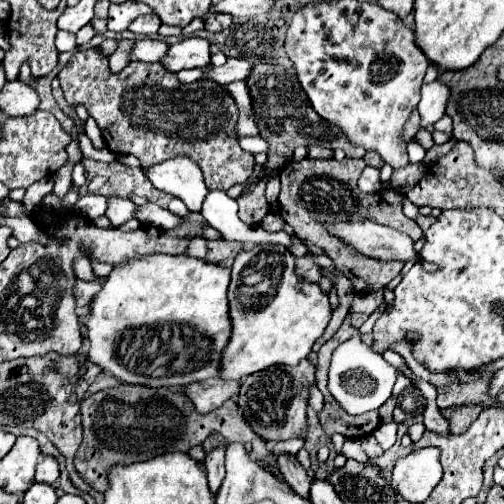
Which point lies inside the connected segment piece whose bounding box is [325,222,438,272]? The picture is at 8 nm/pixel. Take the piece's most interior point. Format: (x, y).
(372, 240)

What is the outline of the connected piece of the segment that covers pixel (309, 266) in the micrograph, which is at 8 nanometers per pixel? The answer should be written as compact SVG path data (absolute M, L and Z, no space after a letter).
M307 254L305 258L299 258L299 260L295 262L295 272L299 272L299 278L301 278L301 280L307 280L307 282L317 282L317 280L321 278L319 266L313 264L313 260L311 260L309 254Z

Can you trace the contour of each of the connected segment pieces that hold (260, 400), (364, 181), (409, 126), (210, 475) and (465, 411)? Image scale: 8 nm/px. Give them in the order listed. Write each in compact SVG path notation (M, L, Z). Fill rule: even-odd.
M301 360L297 366L275 366L241 380L239 408L251 430L265 442L283 442L289 438L307 438L307 386L315 384L315 366Z
M366 166L359 180L358 188L363 193L374 193L382 190L382 183L379 180L379 169Z
M415 110L415 112L411 114L411 118L409 118L409 122L407 122L405 128L403 128L403 138L409 142L409 140L417 134L419 128L421 128L421 126L419 126L419 112Z
M225 446L215 448L213 452L207 454L205 458L205 470L207 470L207 482L211 488L211 494L217 494L223 478L225 478L225 468L223 468L223 456L225 456Z
M467 404L467 406L457 406L457 408L445 408L445 412L441 412L447 420L449 420L449 432L451 434L463 434L473 420L477 420L481 408L475 404Z

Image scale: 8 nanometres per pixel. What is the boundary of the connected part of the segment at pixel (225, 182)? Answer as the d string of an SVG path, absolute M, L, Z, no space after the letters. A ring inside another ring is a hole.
M95 48L77 50L69 64L59 72L61 90L69 106L83 104L89 116L97 122L105 146L117 154L135 156L143 168L159 164L161 160L169 160L173 156L189 156L205 176L205 184L209 190L229 190L233 184L245 184L253 172L255 160L253 154L243 152L237 144L237 106L235 100L215 82L197 80L193 84L181 84L175 74L165 72L165 68L155 62L129 62L121 74L111 74L107 58L99 54Z

